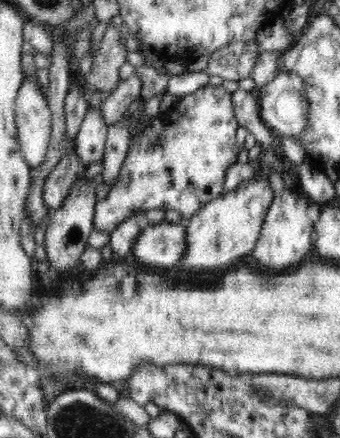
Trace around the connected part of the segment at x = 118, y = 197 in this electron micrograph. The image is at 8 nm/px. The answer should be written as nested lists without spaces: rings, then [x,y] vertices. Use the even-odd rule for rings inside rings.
[[[209,83],[202,86],[192,94],[186,94],[178,100],[176,107],[169,113],[160,114],[150,124],[142,130],[136,129],[136,123],[143,116],[144,103],[141,98],[135,101],[124,116],[129,118],[132,140],[128,146],[123,168],[115,184],[112,185],[107,197],[96,202],[93,218],[93,228],[98,232],[112,232],[126,217],[133,212],[163,208],[166,210],[176,210],[180,213],[182,222],[187,222],[195,212],[198,212],[204,204],[217,199],[225,192],[224,180],[226,180],[226,170],[230,164],[237,161],[239,152],[236,142],[236,131],[239,127],[238,121],[233,112],[231,93],[222,85],[211,86]]]

